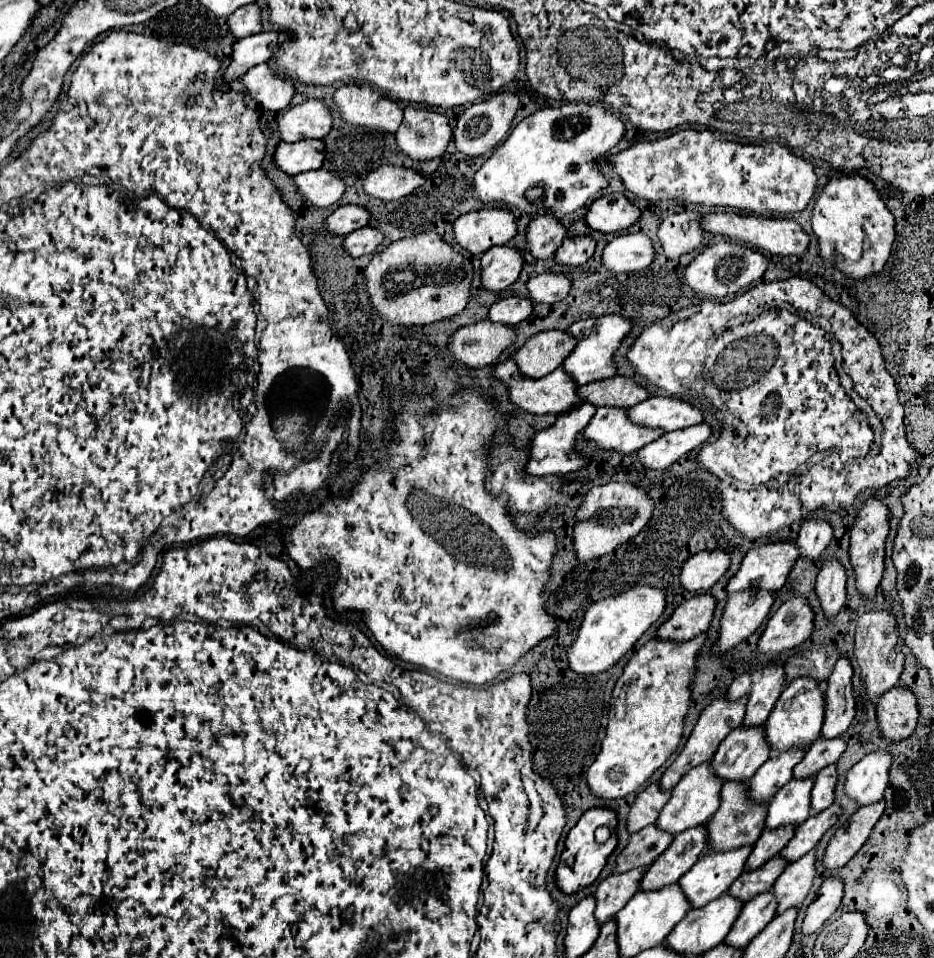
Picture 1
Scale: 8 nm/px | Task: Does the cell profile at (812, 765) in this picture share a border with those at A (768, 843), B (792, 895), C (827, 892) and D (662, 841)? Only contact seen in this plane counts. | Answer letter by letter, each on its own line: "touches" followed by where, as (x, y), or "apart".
A: apart
B: apart
C: apart
D: apart

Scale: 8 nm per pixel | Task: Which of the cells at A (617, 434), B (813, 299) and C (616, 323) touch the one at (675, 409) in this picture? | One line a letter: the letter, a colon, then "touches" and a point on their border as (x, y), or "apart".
A: touches (640, 425)
B: touches (670, 396)
C: apart

